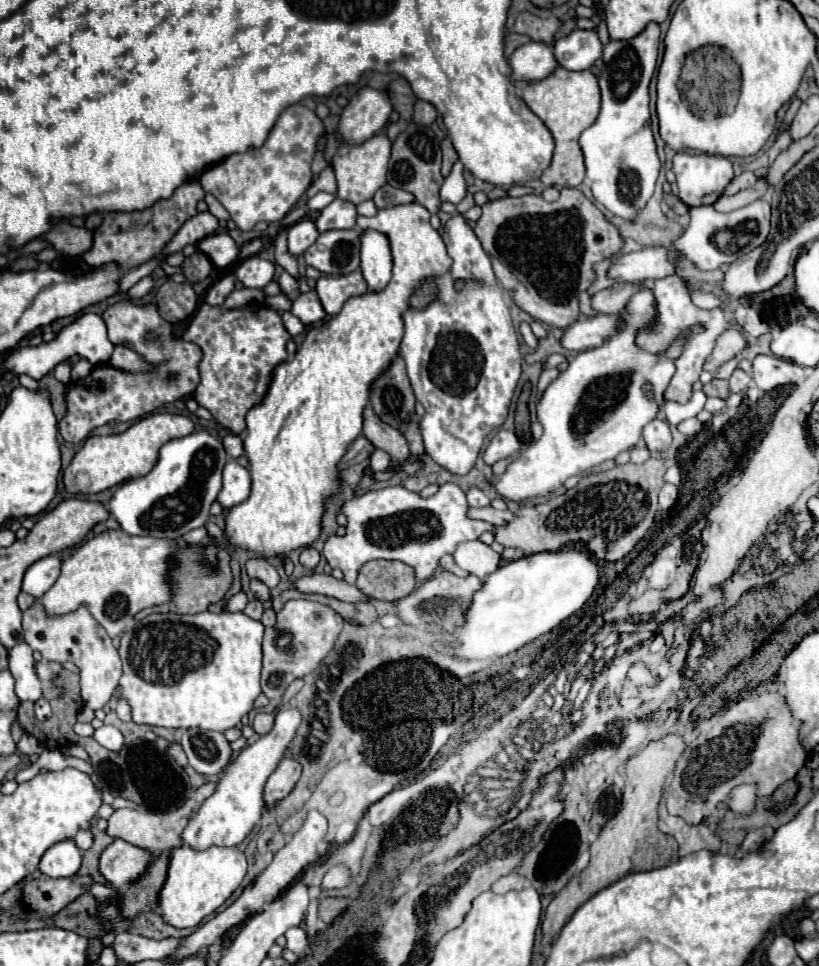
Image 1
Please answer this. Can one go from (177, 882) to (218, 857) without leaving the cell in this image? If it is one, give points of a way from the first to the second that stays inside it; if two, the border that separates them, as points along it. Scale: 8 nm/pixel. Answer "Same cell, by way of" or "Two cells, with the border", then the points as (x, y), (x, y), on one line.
Same cell, by way of (196, 864)

